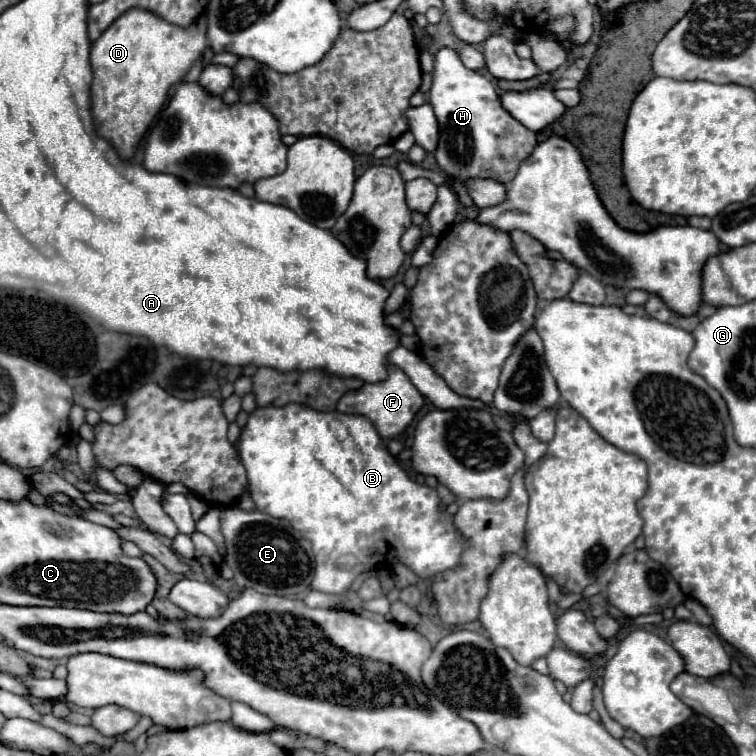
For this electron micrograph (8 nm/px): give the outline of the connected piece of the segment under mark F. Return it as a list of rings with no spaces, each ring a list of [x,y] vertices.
[[[393,364],[387,366],[387,378],[383,382],[375,382],[375,384],[363,384],[359,390],[351,390],[347,392],[339,404],[337,410],[345,412],[345,414],[361,414],[367,416],[381,438],[391,440],[395,436],[399,436],[409,422],[413,420],[413,416],[417,414],[417,410],[423,406],[423,396],[419,394],[419,390],[411,384],[411,380],[405,376],[405,372]]]

